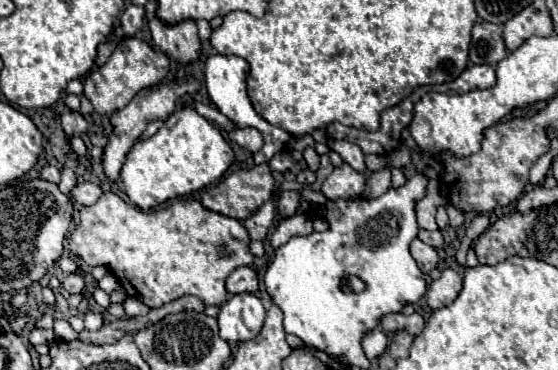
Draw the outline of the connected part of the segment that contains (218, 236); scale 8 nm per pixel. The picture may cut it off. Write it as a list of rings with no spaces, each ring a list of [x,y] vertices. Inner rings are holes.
[[[104,193],[94,205],[80,209],[80,223],[68,239],[70,251],[84,263],[108,265],[128,297],[142,299],[150,309],[158,309],[182,295],[194,295],[206,305],[220,307],[230,295],[226,291],[226,275],[238,267],[254,263],[248,249],[250,235],[242,221],[226,217],[216,211],[206,211],[198,199],[176,199],[172,205],[156,211],[140,211],[138,207],[122,201],[114,193]]]

